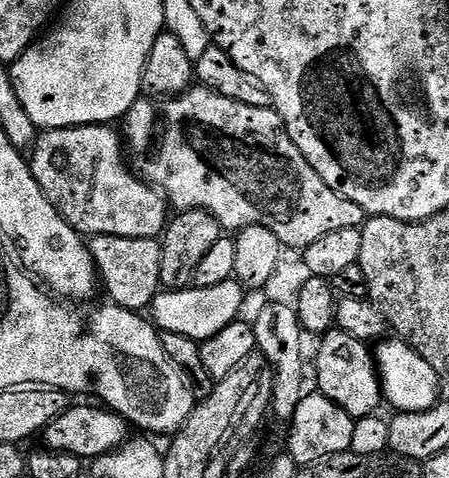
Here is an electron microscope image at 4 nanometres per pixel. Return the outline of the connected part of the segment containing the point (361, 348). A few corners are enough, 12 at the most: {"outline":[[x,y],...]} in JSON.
{"outline":[[320,338],[316,392],[354,419],[383,405],[366,342]]}

